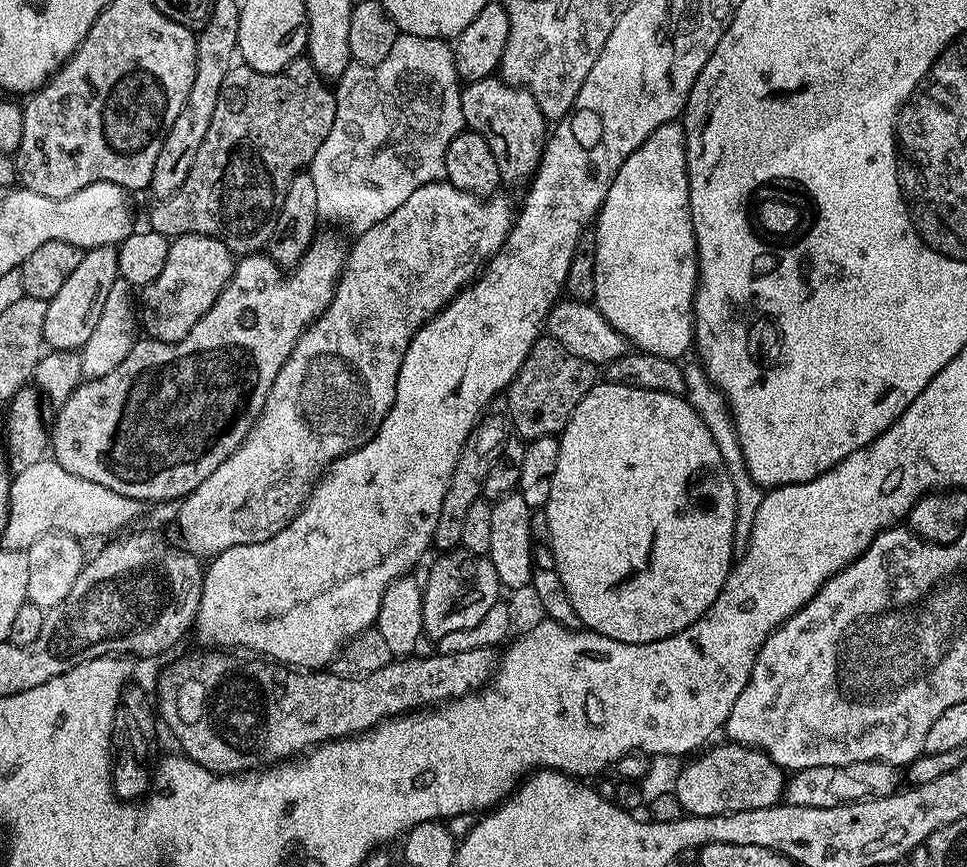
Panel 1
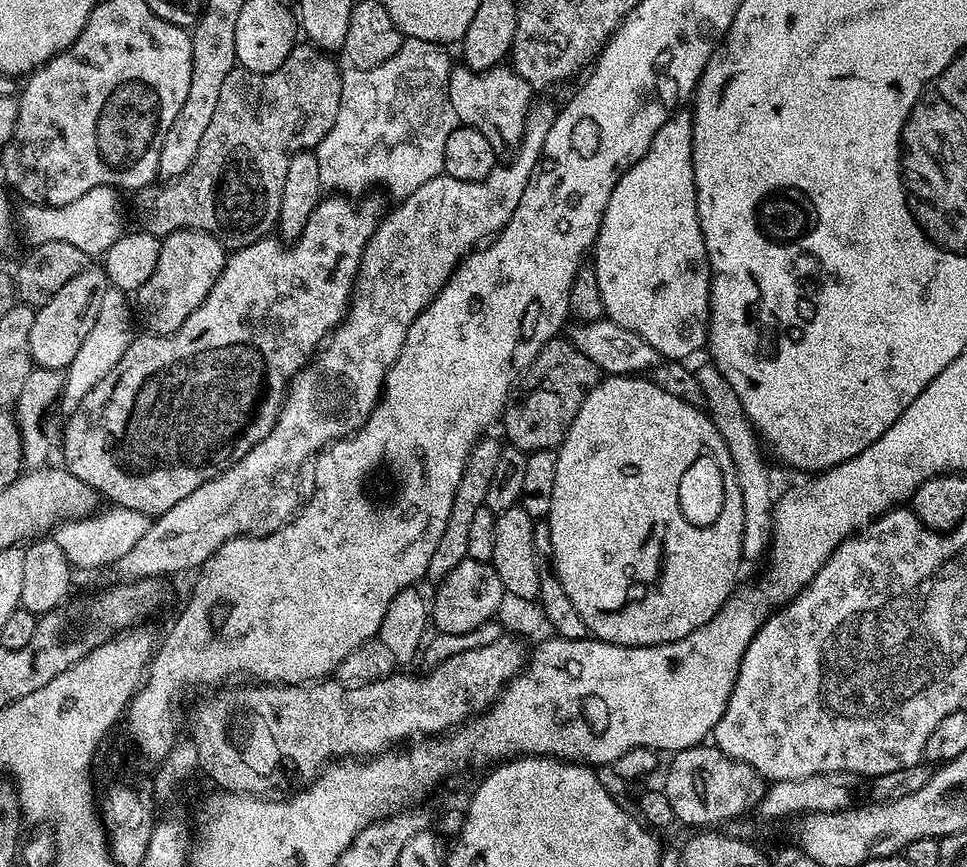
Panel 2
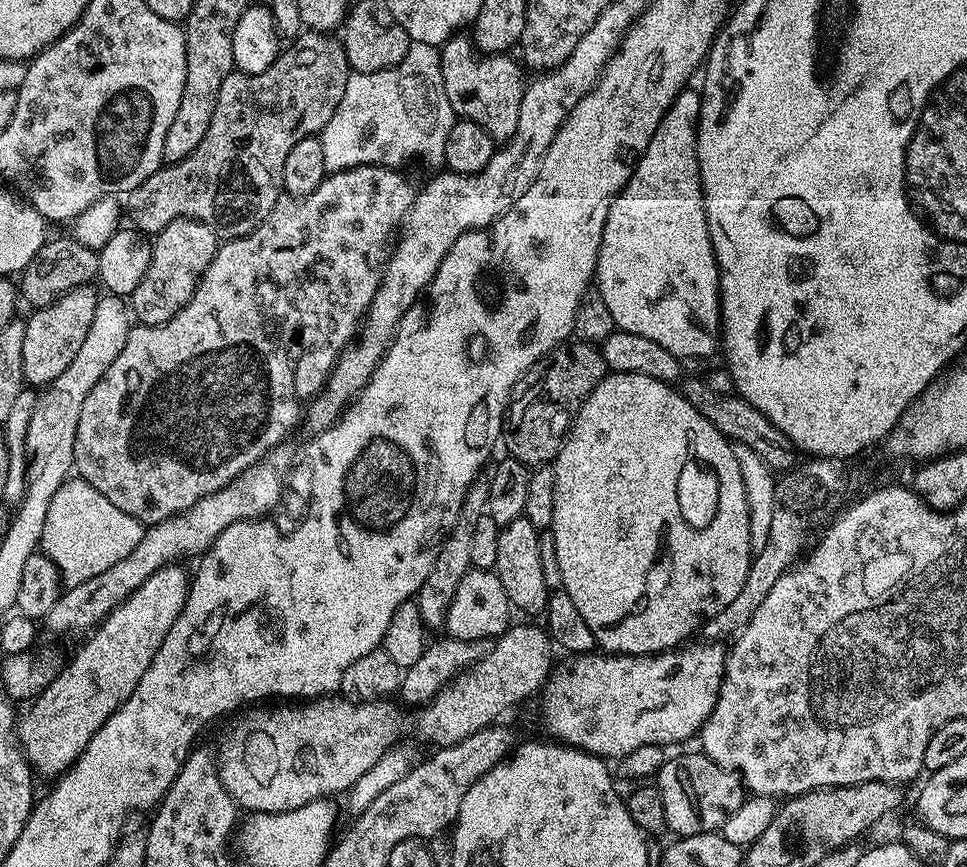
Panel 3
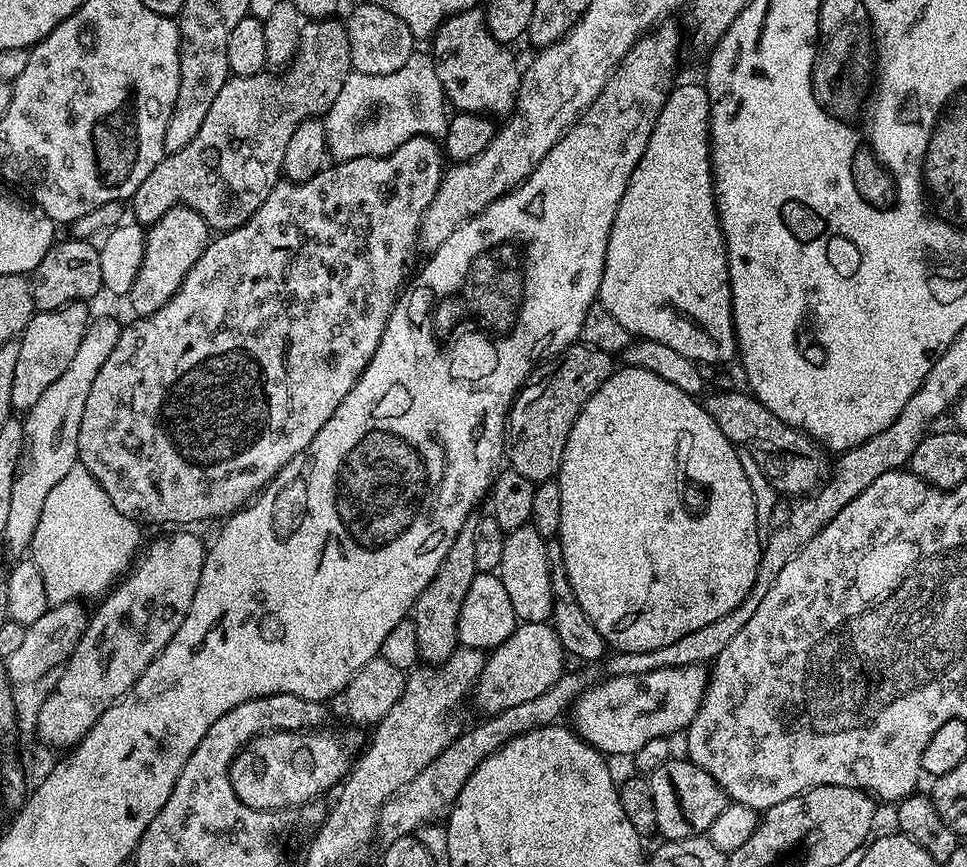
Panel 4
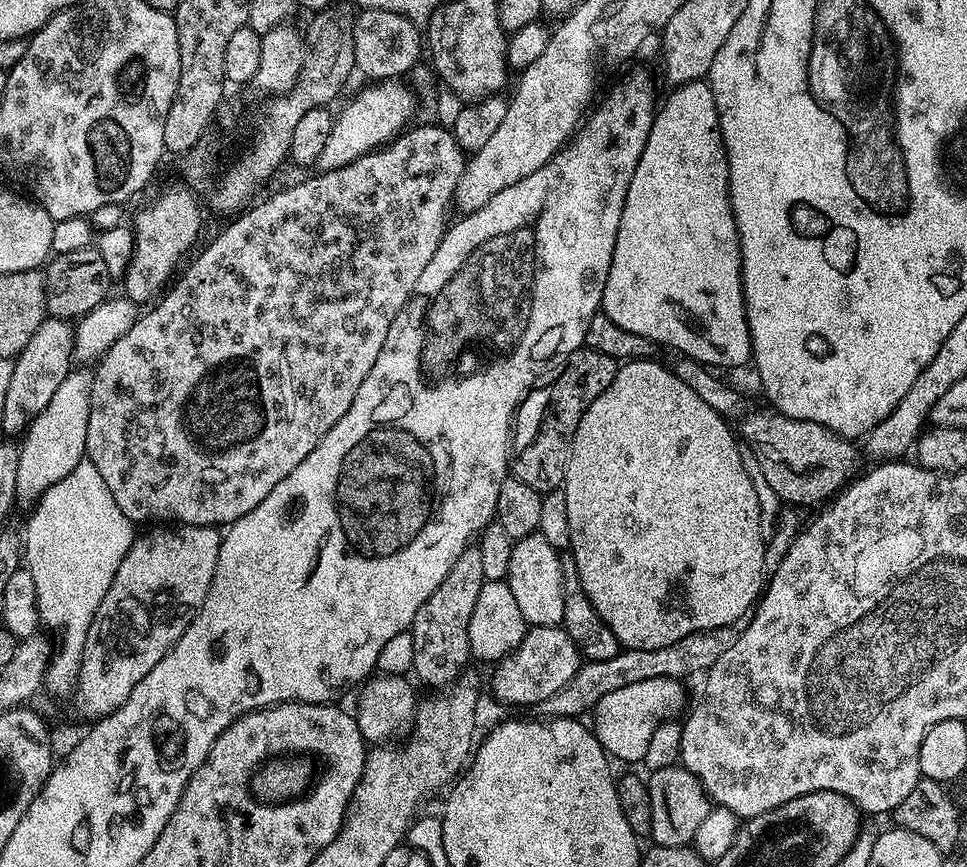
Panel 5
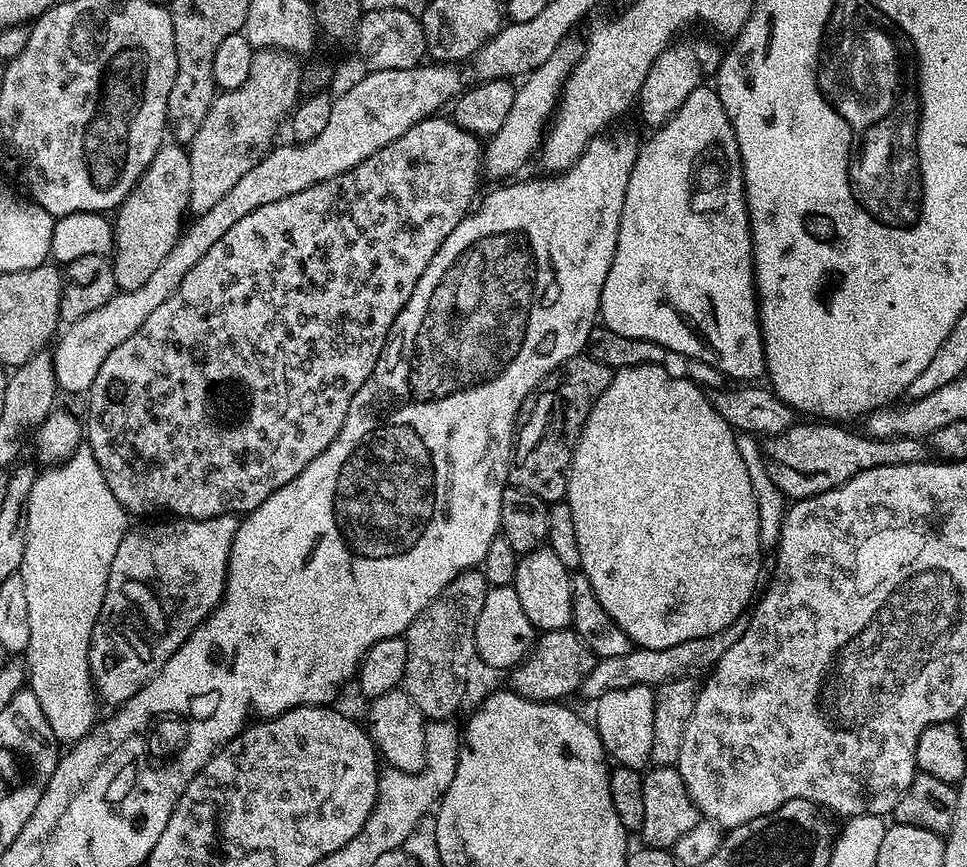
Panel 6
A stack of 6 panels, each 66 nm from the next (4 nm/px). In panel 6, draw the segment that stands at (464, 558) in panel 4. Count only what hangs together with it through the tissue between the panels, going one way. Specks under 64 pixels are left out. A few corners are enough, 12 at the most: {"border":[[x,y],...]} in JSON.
{"border":[[483,571],[458,574],[403,635],[402,688],[452,718],[478,660]]}

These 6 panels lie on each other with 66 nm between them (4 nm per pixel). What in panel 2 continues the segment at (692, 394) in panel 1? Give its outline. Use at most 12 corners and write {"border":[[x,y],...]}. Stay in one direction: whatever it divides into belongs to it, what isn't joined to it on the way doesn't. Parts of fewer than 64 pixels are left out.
{"border":[[711,362],[695,369],[742,490],[742,561],[763,561],[774,491],[748,415]]}

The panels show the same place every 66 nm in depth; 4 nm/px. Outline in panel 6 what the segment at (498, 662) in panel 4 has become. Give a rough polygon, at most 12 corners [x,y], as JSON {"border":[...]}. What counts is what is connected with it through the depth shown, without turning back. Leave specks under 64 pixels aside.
{"border":[[571,627],[545,632],[511,691],[560,702],[598,657]]}

